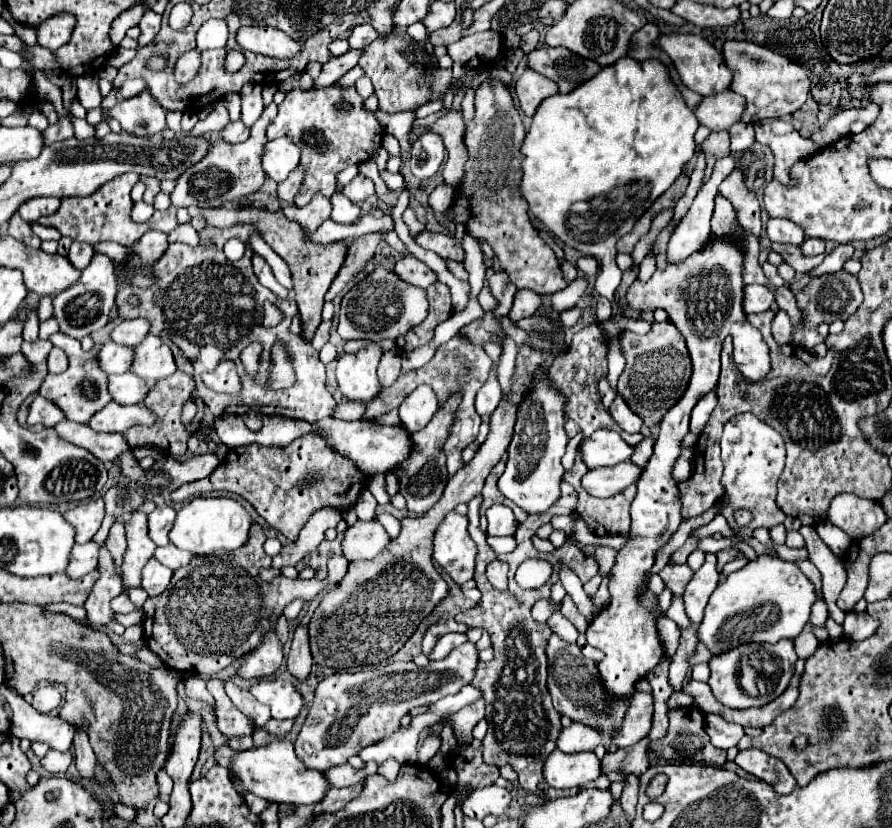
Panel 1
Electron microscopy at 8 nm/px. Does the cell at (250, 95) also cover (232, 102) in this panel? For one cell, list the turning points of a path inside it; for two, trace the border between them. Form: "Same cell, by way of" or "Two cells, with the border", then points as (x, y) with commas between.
Two cells, with the border (239, 93), (241, 97), (242, 106), (240, 119)

